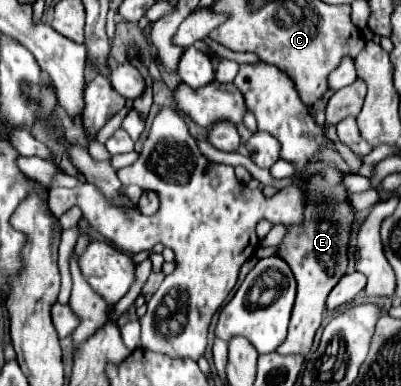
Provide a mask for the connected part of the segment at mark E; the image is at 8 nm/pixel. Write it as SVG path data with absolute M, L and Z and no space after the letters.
M326 169L322 175L310 179L310 187L306 189L306 213L304 223L300 227L288 227L288 235L280 243L278 255L290 265L296 281L298 295L292 309L292 319L288 327L286 341L276 349L280 355L306 355L312 347L314 335L322 323L324 303L332 287L346 273L348 257L348 233L354 213L346 205L346 189L340 185L342 173Z

